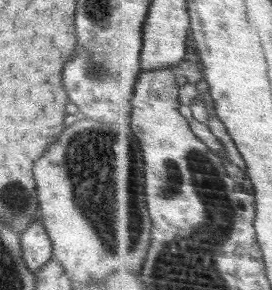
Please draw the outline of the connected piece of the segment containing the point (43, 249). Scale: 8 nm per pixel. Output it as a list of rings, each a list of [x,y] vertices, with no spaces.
[[[31,221],[20,234],[21,258],[31,274],[37,274],[49,260],[54,259],[49,235],[39,221]]]

